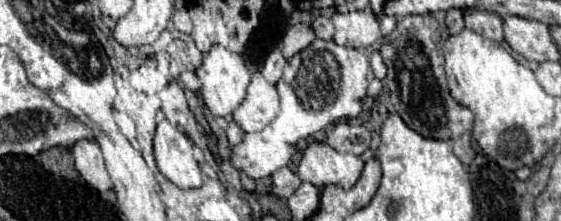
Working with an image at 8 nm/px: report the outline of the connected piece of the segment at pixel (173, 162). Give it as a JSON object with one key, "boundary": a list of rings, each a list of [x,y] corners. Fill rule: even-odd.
{"boundary":[[[162,120],[154,136],[154,156],[160,172],[180,188],[200,188],[202,170],[192,156],[192,140],[168,120]]]}

